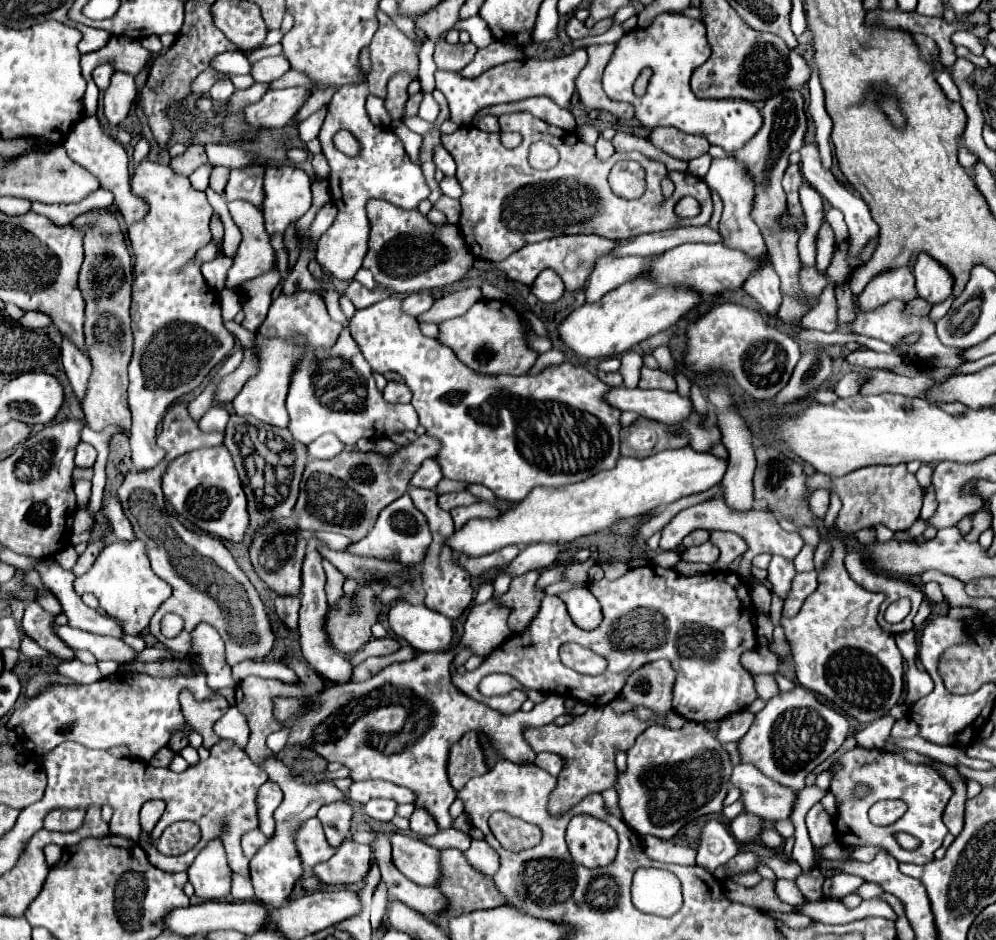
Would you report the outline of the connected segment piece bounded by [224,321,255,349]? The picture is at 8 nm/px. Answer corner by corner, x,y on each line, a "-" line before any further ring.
234,321
224,322
224,326
240,341
243,349
254,347
255,333
250,332

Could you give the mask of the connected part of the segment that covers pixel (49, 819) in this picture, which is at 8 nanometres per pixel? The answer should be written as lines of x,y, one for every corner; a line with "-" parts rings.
54,810
44,818
50,832
74,832
84,824
84,810

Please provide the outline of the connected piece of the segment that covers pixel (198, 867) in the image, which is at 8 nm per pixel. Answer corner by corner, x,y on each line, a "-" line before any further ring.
212,840
206,850
202,850
194,864
188,868
192,874
190,882
194,886
194,894
202,900
224,900
230,896
230,868
226,864
224,846
220,840

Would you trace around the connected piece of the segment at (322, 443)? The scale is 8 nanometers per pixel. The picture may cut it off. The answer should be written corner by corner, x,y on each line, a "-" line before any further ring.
320,436
316,438
314,442
310,442
308,446
308,456
314,460
314,458
334,458
336,454
340,454
340,450
344,450
344,444
336,438
336,436

